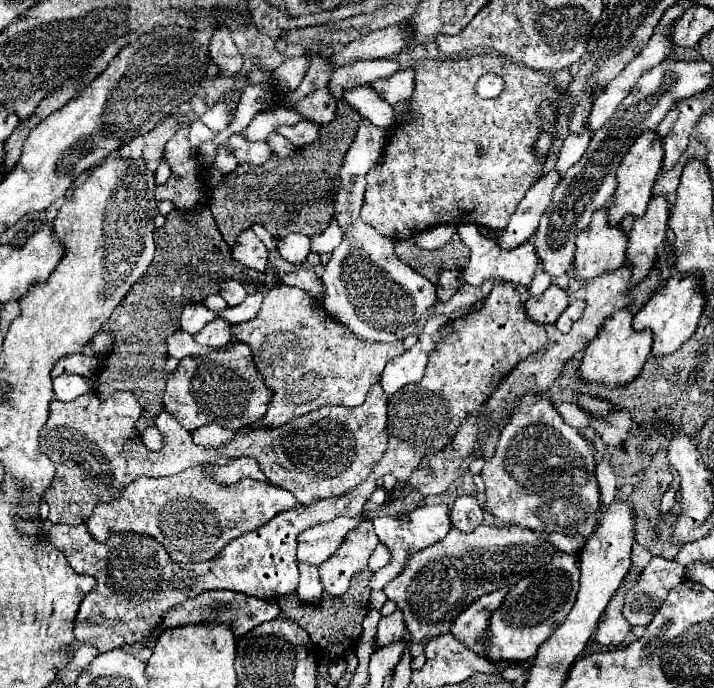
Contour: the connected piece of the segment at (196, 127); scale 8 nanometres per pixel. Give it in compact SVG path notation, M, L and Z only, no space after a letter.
M195 120L191 124L191 132L189 132L189 142L193 148L199 148L203 140L211 140L213 138L213 132L201 122L201 120Z

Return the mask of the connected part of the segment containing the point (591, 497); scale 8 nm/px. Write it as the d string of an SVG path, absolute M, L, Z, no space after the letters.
M525 394L515 406L511 418L501 428L495 454L483 464L481 478L487 488L485 506L497 520L533 530L543 536L553 532L579 532L583 534L583 538L587 538L597 528L597 516L601 512L595 466L595 450L591 448L587 438L583 438L579 430L569 426L545 396Z

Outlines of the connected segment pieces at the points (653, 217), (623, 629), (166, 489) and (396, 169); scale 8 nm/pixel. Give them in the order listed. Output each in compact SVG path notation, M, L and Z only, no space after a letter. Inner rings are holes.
M663 194L651 198L647 212L639 218L627 216L621 222L629 244L627 244L627 260L633 264L633 280L643 280L651 266L657 260L657 252L665 246L669 232L669 202Z
M641 570L633 572L629 576L629 580L617 590L615 598L607 604L599 624L597 624L597 630L595 630L595 640L599 644L605 644L605 646L619 646L623 644L625 636L629 634L631 630L631 624L623 618L621 614L621 608L623 608L623 598L625 598L625 592L631 590L631 586L635 586L639 582L639 576L641 576Z
M195 466L167 478L137 478L119 498L95 506L87 528L97 542L117 532L147 534L159 540L175 562L205 562L215 558L237 536L263 526L275 514L291 510L295 504L295 496L279 486L257 480L223 486L211 480L201 466Z
M491 54L465 60L421 60L413 66L413 70L417 72L415 92L411 98L413 122L397 122L393 126L393 132L385 144L385 162L379 168L371 168L367 174L365 202L361 208L363 222L391 240L405 240L437 224L475 222L493 230L503 230L523 200L525 192L543 174L543 166L533 156L535 140L543 130L551 134L557 132L557 122L545 124L537 114L537 104L541 100L551 100L555 110L565 104L563 98L555 92L551 76L533 68L517 66L511 60ZM489 72L501 76L505 88L501 96L483 100L475 94L475 82L479 76Z

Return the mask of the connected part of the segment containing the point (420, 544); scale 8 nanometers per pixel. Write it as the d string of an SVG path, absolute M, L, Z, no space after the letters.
M435 504L435 506L419 506L411 514L407 514L407 518L395 518L393 514L375 516L373 526L375 526L379 540L383 544L387 544L391 554L393 554L391 562L385 568L381 568L379 572L375 572L373 578L371 578L371 588L381 590L391 578L395 578L401 572L403 562L405 562L409 552L415 552L415 550L421 550L425 546L439 542L451 530L451 518L449 518L449 508L445 504Z

